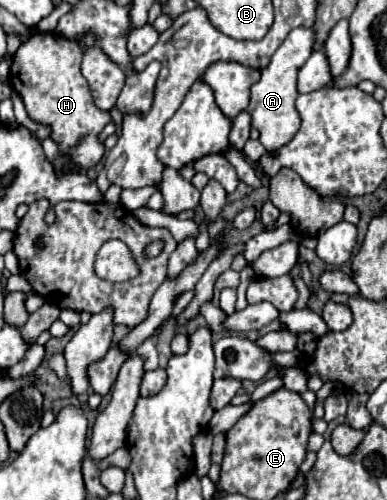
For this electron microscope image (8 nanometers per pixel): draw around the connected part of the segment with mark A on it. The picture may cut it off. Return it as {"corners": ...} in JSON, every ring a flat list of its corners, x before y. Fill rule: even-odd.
{"corners":[[294,28,280,48,274,52,270,64,262,70,262,78,250,90,250,106,248,112,252,116,252,126,260,132,260,142,266,150,278,150,280,146,288,144,296,130,300,128,300,116,296,114,294,100,298,96,296,90,296,74,300,66,312,54,314,34,312,28]]}

